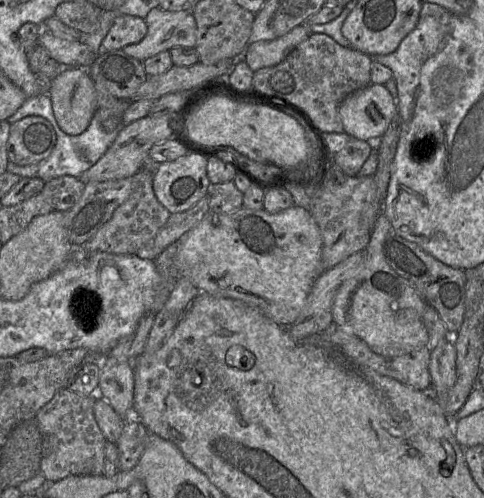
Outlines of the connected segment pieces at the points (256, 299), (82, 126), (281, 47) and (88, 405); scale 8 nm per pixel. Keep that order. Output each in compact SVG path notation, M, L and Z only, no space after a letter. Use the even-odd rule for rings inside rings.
M293 205L292 207L277 212L269 213L264 209L250 210L241 207L237 211L228 214L218 214L209 212L195 227L186 232L177 241L178 251L175 257L175 268L180 277L188 279L200 293L205 293L214 297L231 298L240 300L251 306L256 307L267 318L280 325L281 327L290 327L299 317L308 295L315 283L315 281L324 272L322 265L322 245L323 240L320 230L315 223L313 217L307 209Z
M62 67L50 82L48 96L63 132L77 136L89 127L97 110L97 94L86 69Z
M301 24L287 34L274 40L250 43L241 59L253 72L266 67L272 67L282 62L287 55L301 42L311 36L308 25Z
M61 388L35 414L42 436L39 473L47 480L56 482L74 475L102 475L106 439L94 417L94 401L95 395L83 396Z

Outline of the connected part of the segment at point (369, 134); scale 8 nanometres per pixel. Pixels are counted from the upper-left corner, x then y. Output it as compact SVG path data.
M373 84L347 96L339 107L343 131L365 141L377 141L398 115L398 106L385 85Z

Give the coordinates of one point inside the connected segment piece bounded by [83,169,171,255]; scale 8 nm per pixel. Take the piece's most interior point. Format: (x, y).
(134, 223)

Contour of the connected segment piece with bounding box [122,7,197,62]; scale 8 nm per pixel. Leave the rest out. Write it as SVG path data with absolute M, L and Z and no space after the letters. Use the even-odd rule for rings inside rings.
M153 8L144 19L147 34L136 44L122 50L141 62L173 47L195 48L196 21L189 9L167 11Z

